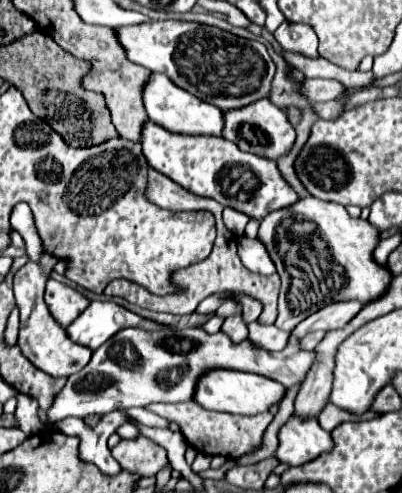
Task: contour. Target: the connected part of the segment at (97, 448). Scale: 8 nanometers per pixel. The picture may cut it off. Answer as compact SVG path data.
M112 411L102 417L102 421L96 427L84 425L82 419L62 419L56 423L56 429L66 435L78 435L80 437L80 457L84 461L92 461L104 475L116 475L122 471L122 467L112 457L107 441L108 437L128 421L126 411Z

